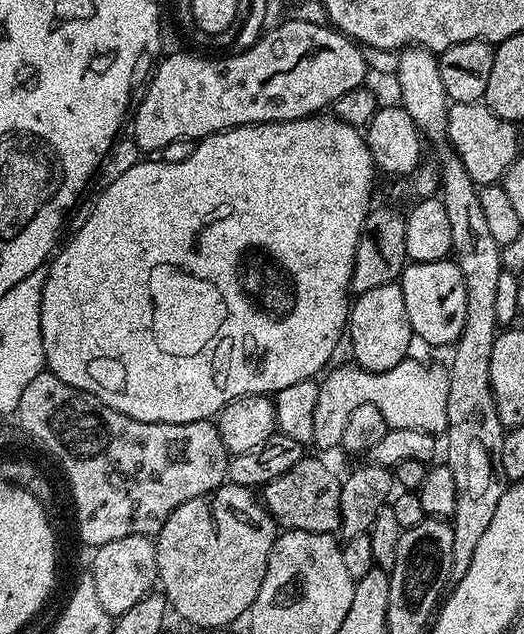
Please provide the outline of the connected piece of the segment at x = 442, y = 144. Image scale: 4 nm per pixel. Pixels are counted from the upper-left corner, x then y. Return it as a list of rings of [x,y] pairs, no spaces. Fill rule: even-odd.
[[[408,46],[398,51],[399,63],[395,66],[395,78],[399,81],[398,101],[413,116],[420,135],[428,143],[435,145],[435,154],[439,157],[439,182],[443,185],[441,201],[445,204],[445,213],[449,215],[449,229],[453,235],[451,254],[453,261],[461,268],[461,276],[465,276],[465,328],[461,328],[461,336],[456,340],[451,362],[449,361],[449,416],[447,417],[447,458],[445,465],[453,472],[453,484],[457,484],[457,504],[455,513],[451,515],[451,531],[453,532],[453,564],[451,565],[451,582],[457,583],[465,572],[469,572],[469,564],[473,560],[473,551],[493,521],[493,512],[497,512],[497,500],[501,500],[505,489],[505,479],[501,468],[501,452],[505,428],[497,416],[497,404],[493,400],[493,388],[489,380],[489,356],[493,356],[495,335],[500,333],[501,325],[496,317],[497,278],[504,272],[505,264],[501,248],[497,240],[489,233],[485,215],[481,209],[479,187],[469,176],[465,164],[457,156],[457,152],[447,140],[447,112],[449,99],[445,92],[445,84],[441,84],[441,68],[438,57],[424,46]]]

